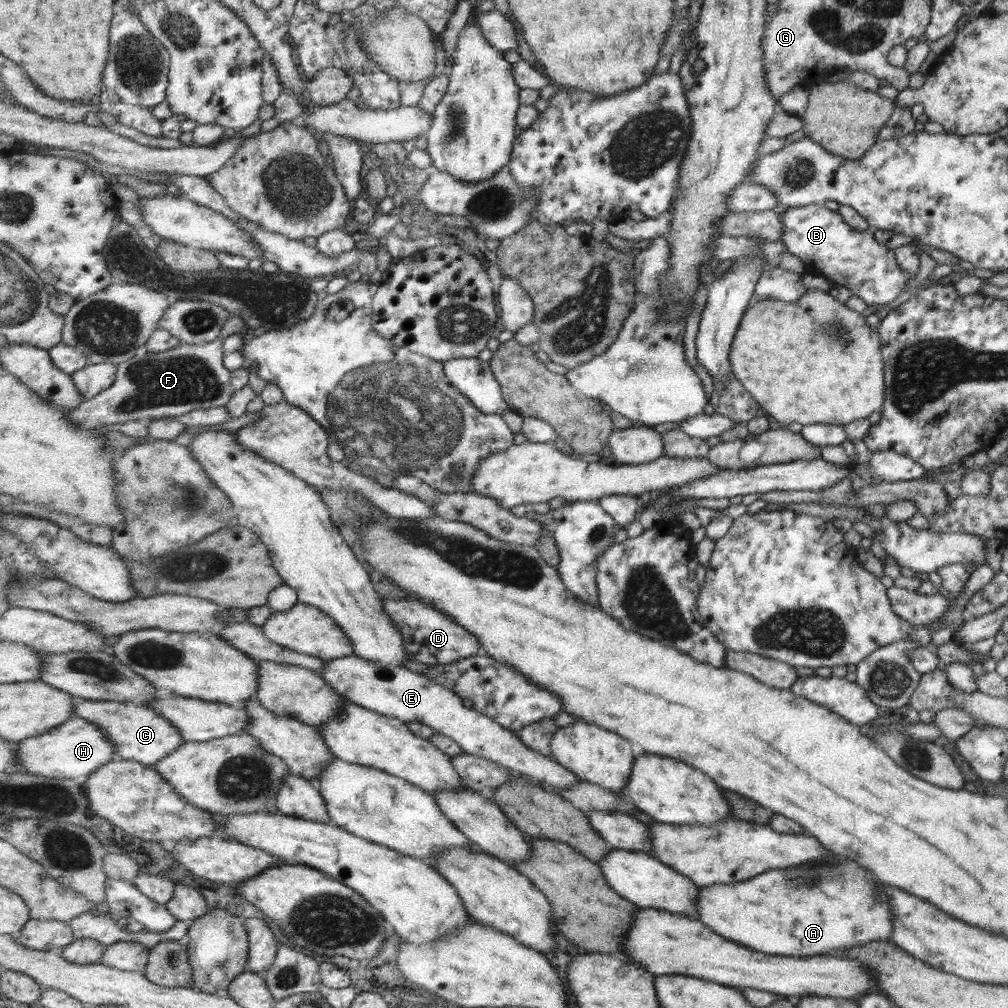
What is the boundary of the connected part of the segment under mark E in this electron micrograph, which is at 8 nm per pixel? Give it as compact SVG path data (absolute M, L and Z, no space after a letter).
M357 655L327 661L321 675L337 692L353 703L406 723L422 722L434 728L437 733L456 740L464 752L488 758L497 765L534 778L554 792L571 788L581 781L574 772L558 764L554 758L529 748L517 732L505 728L493 717L479 712L473 706L465 706L462 697L453 689L437 684L428 675L405 667L365 660Z

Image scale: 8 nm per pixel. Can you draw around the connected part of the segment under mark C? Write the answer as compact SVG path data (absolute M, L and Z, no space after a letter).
M78 699L74 714L100 724L108 738L116 744L116 752L124 759L150 767L159 764L167 755L171 755L186 743L180 729L171 720L167 720L144 703Z

